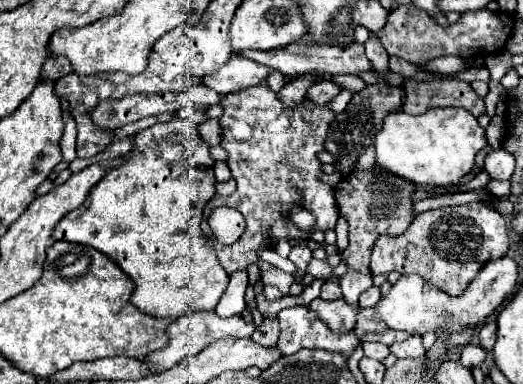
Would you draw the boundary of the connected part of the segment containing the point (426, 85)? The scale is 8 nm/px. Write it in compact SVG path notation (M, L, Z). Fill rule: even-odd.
M403 79L405 113L425 113L435 107L463 107L475 117L485 113L483 99L471 89L469 83L459 79Z

